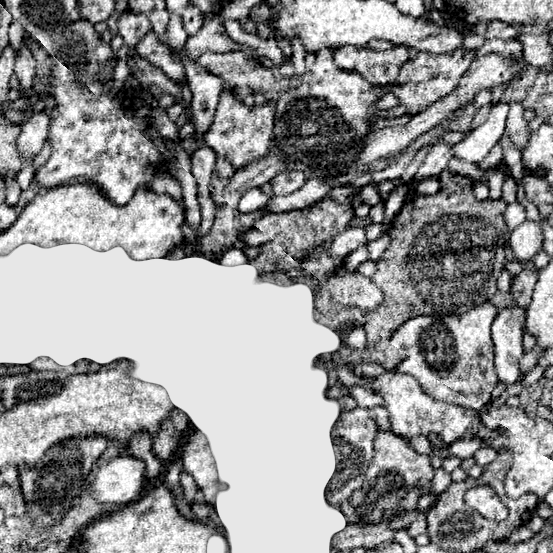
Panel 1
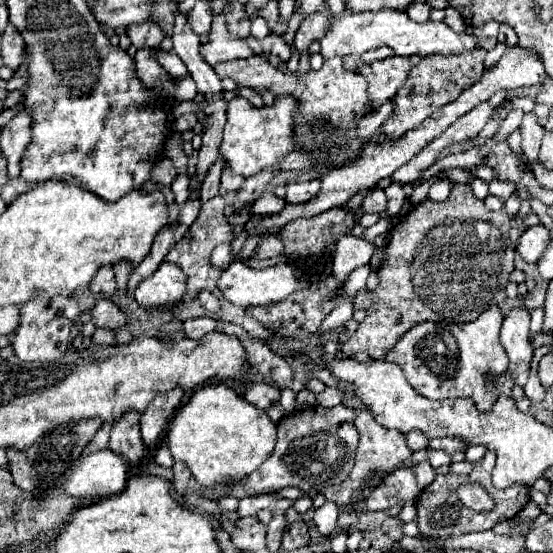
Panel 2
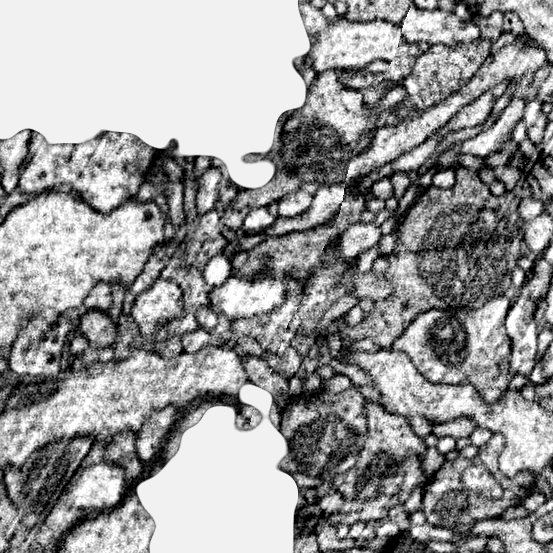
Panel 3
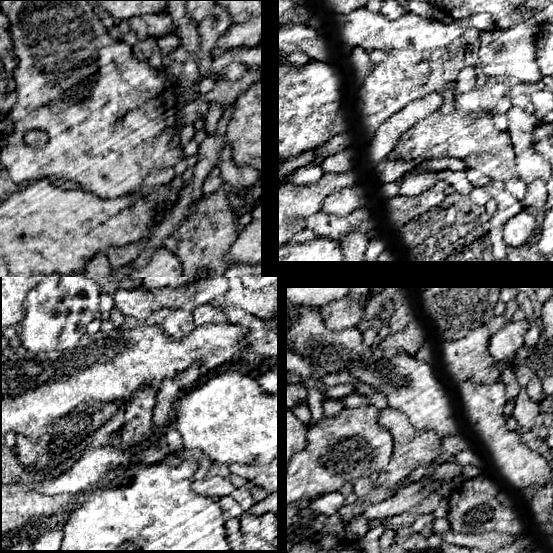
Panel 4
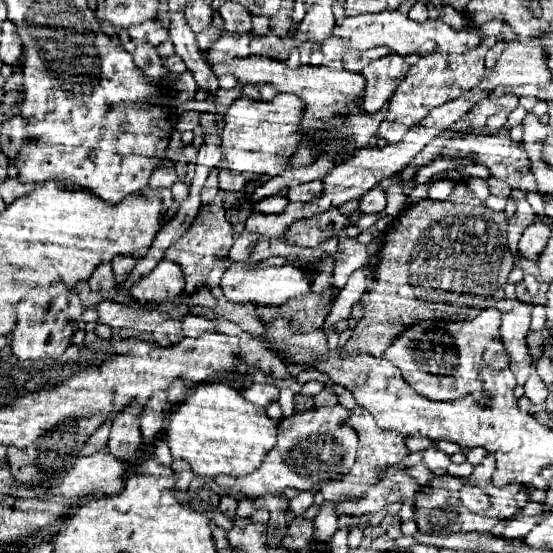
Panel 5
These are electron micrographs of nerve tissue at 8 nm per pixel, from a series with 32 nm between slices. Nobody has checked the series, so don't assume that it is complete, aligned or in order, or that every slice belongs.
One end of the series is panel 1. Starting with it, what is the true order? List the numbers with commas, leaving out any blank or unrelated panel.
1, 3, 2, 5, 4

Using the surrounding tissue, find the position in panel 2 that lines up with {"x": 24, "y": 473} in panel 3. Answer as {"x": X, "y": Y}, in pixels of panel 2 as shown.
{"x": 29, "y": 460}

